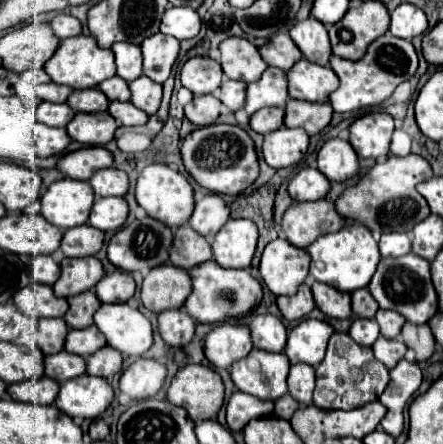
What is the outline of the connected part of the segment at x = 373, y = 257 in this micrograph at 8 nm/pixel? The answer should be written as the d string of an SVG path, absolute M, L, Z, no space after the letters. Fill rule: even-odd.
M351 224L335 234L319 236L309 246L309 254L311 254L311 276L317 282L329 284L341 292L355 292L359 288L365 288L381 260L377 242L373 240L369 228L365 228L363 224Z

